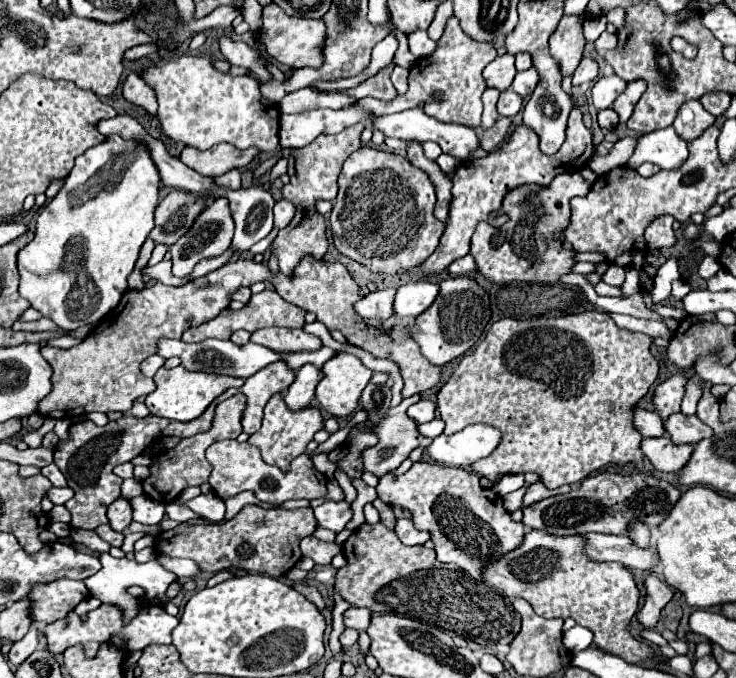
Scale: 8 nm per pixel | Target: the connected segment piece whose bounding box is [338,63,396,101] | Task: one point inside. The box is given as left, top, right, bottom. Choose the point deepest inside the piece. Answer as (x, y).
(379, 86)

